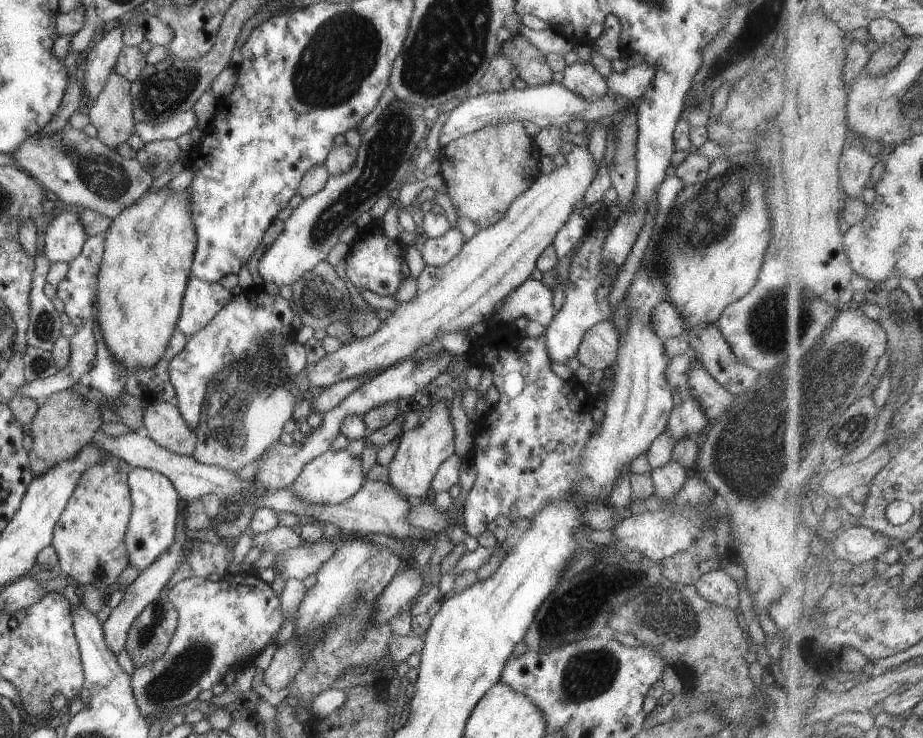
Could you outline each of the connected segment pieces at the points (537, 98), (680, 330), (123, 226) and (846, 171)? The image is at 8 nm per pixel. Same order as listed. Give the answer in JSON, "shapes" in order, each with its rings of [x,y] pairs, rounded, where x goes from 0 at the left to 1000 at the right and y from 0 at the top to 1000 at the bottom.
{"shapes":[[[[599,108],[587,115],[570,115],[566,121],[554,117],[544,123],[523,125],[515,131],[506,131],[494,146],[488,149],[486,159],[478,173],[475,195],[479,201],[499,183],[515,179],[528,169],[540,169],[551,164],[567,167],[569,163],[574,163],[584,172],[593,169],[606,172],[616,163],[629,163],[629,165],[636,167],[636,172],[638,172],[638,169],[645,168],[649,160],[662,157],[671,149],[677,152],[679,146],[686,145],[687,141],[687,138],[681,138],[677,133],[672,133],[662,126],[655,126],[651,133],[637,137],[625,126],[620,126],[607,111]]],[[[723,407],[714,408],[705,419],[704,446],[718,461],[740,455],[744,447],[738,427]]],[[[179,255],[169,260],[159,257],[121,295],[114,317],[113,340],[104,369],[105,401],[102,404],[106,449],[117,477],[139,505],[146,500],[163,500],[173,486],[190,449],[205,377],[212,320],[206,297],[204,263],[200,259],[186,262]]],[[[917,196],[910,220],[912,253],[919,268],[933,270],[935,257],[944,244],[944,230],[950,222],[950,215],[938,206],[937,201]]]]}

